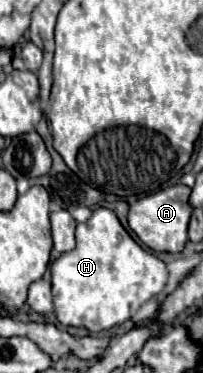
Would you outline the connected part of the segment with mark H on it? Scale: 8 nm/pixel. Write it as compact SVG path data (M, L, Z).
M99 207L93 211L91 219L77 225L75 231L77 247L69 253L63 253L57 261L51 265L51 279L53 279L53 305L55 313L61 325L65 327L85 327L89 331L103 331L111 329L119 323L125 323L131 319L137 309L149 301L153 295L161 293L167 285L167 267L161 259L157 259L153 253L145 251L141 245L135 243L135 239L123 229L117 215L111 209Z

